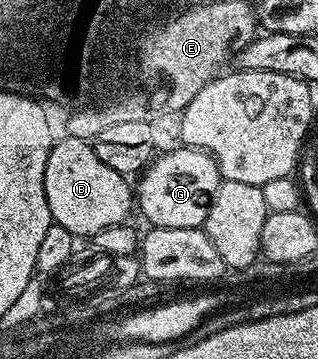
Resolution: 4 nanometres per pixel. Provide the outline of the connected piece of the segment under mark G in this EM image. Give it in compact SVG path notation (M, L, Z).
M176 145L165 155L157 154L139 179L138 211L149 219L152 227L170 229L203 227L212 204L212 195L222 182L218 165L207 151L183 145Z

